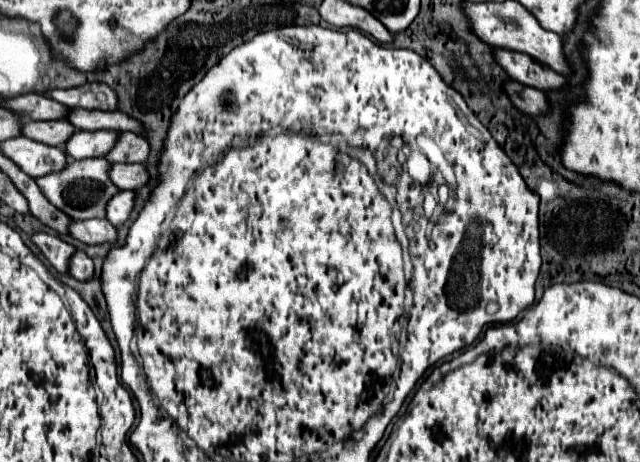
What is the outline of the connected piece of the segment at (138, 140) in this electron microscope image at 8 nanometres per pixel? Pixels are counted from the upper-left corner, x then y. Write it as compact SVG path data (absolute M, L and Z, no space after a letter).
M122 132L120 142L116 142L116 146L106 158L112 162L146 162L148 154L150 154L150 144L146 138L134 132Z

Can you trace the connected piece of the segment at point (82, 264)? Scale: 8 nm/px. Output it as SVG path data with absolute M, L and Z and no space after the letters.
M78 250L70 260L70 276L74 276L80 282L90 280L94 276L94 262L82 250Z

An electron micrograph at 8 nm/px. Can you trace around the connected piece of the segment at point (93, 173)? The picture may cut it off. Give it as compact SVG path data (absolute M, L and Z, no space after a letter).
M88 158L88 160L74 160L66 166L62 172L54 172L50 176L36 178L36 184L42 188L44 196L56 204L62 212L72 216L72 220L88 220L88 218L106 218L104 208L120 188L112 184L108 176L108 168L112 168L112 162L106 158Z

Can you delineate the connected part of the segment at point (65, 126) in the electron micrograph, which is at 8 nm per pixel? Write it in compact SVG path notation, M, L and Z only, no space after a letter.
M52 120L52 122L24 122L24 136L50 144L50 146L64 146L68 136L72 136L76 128L68 124L68 120Z

